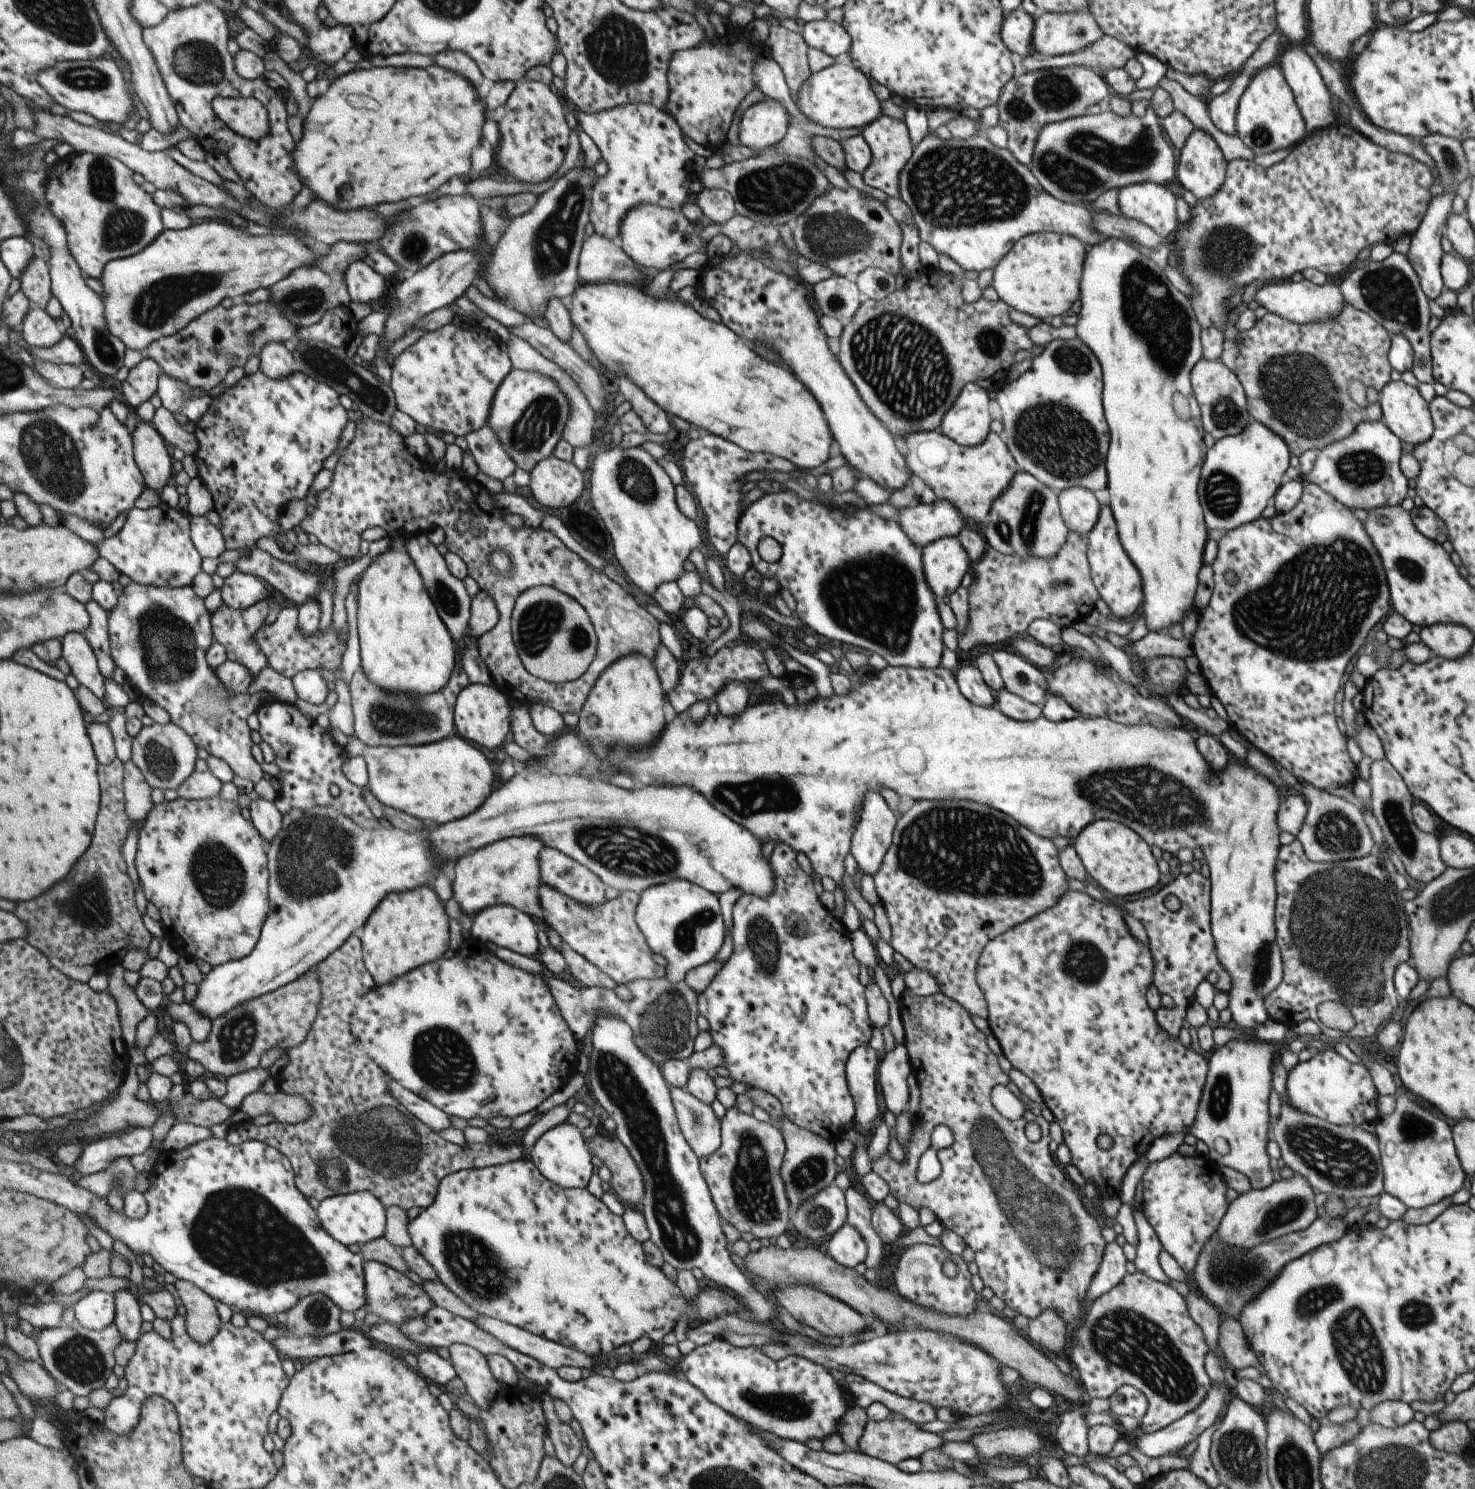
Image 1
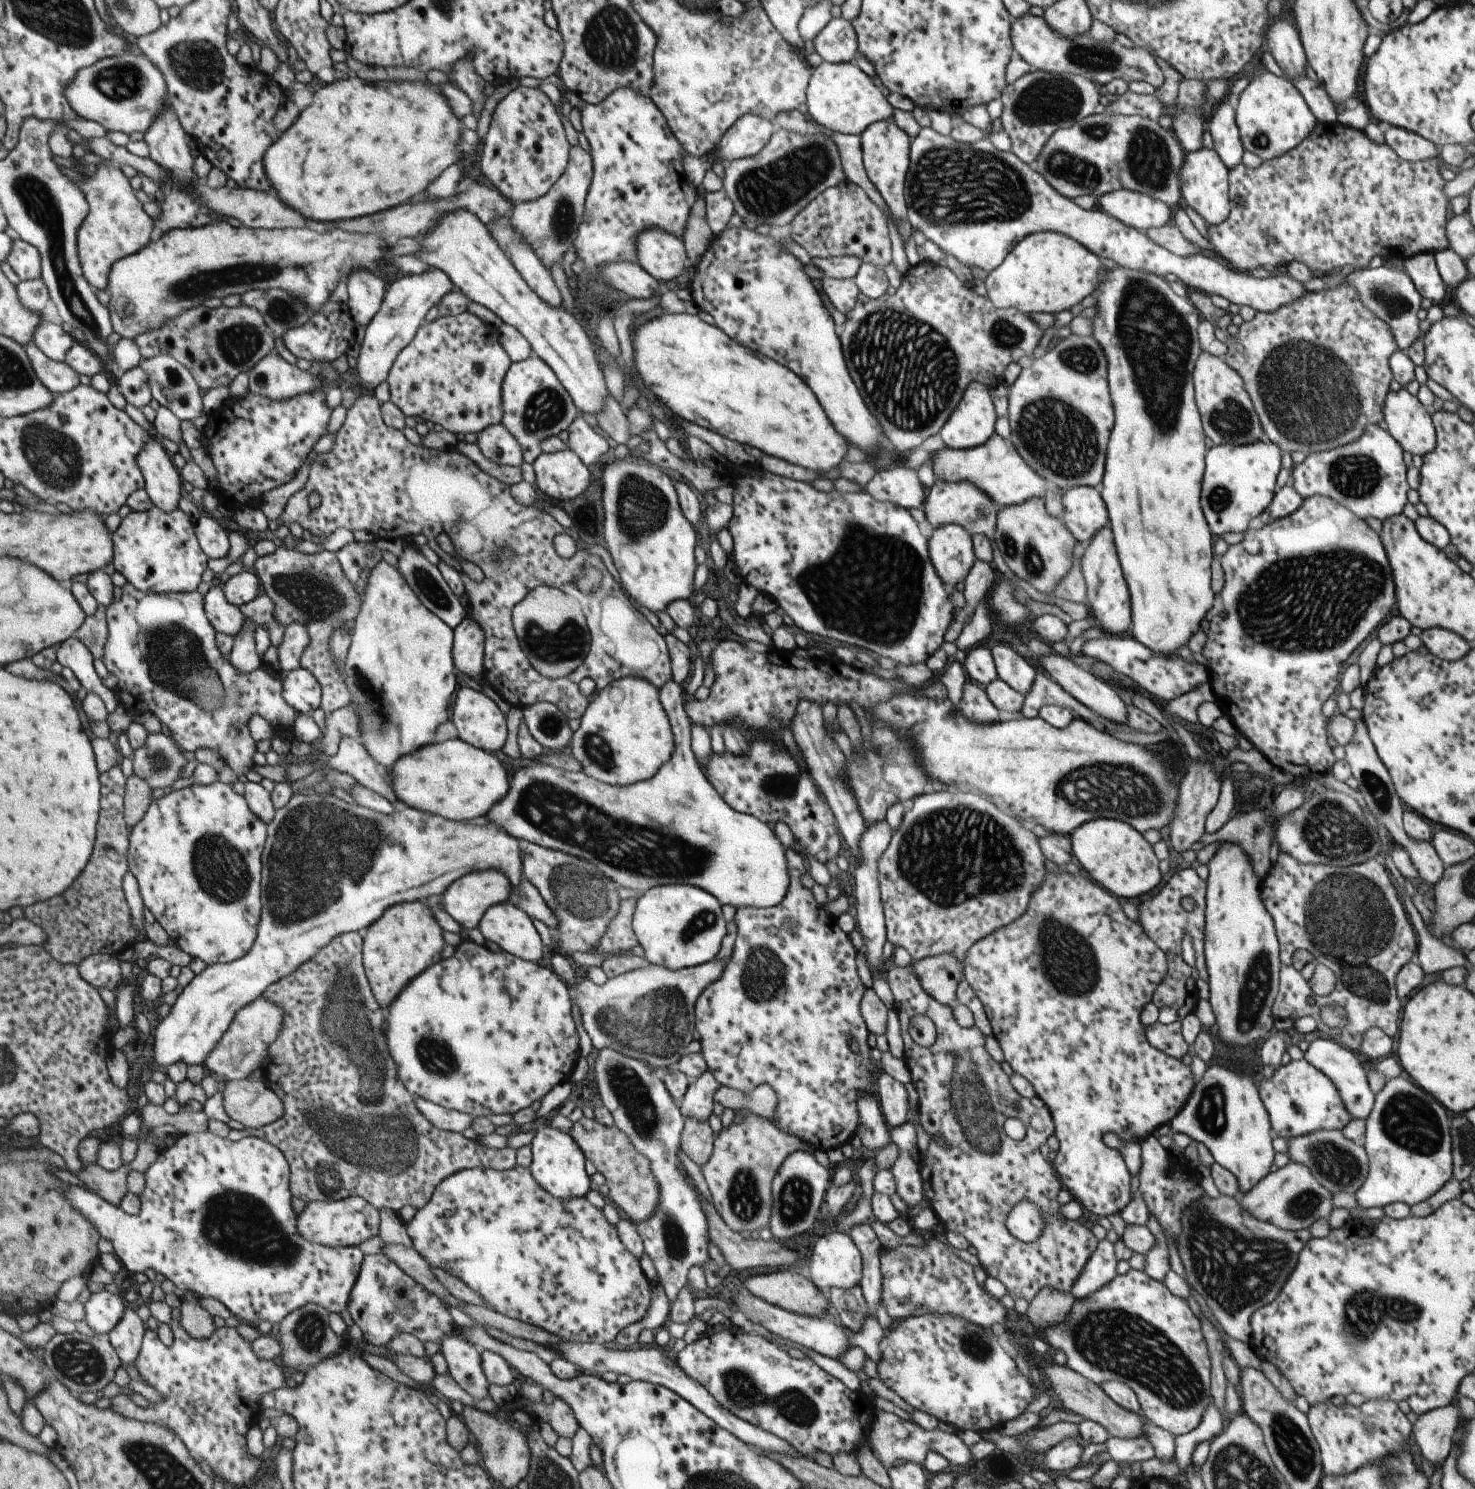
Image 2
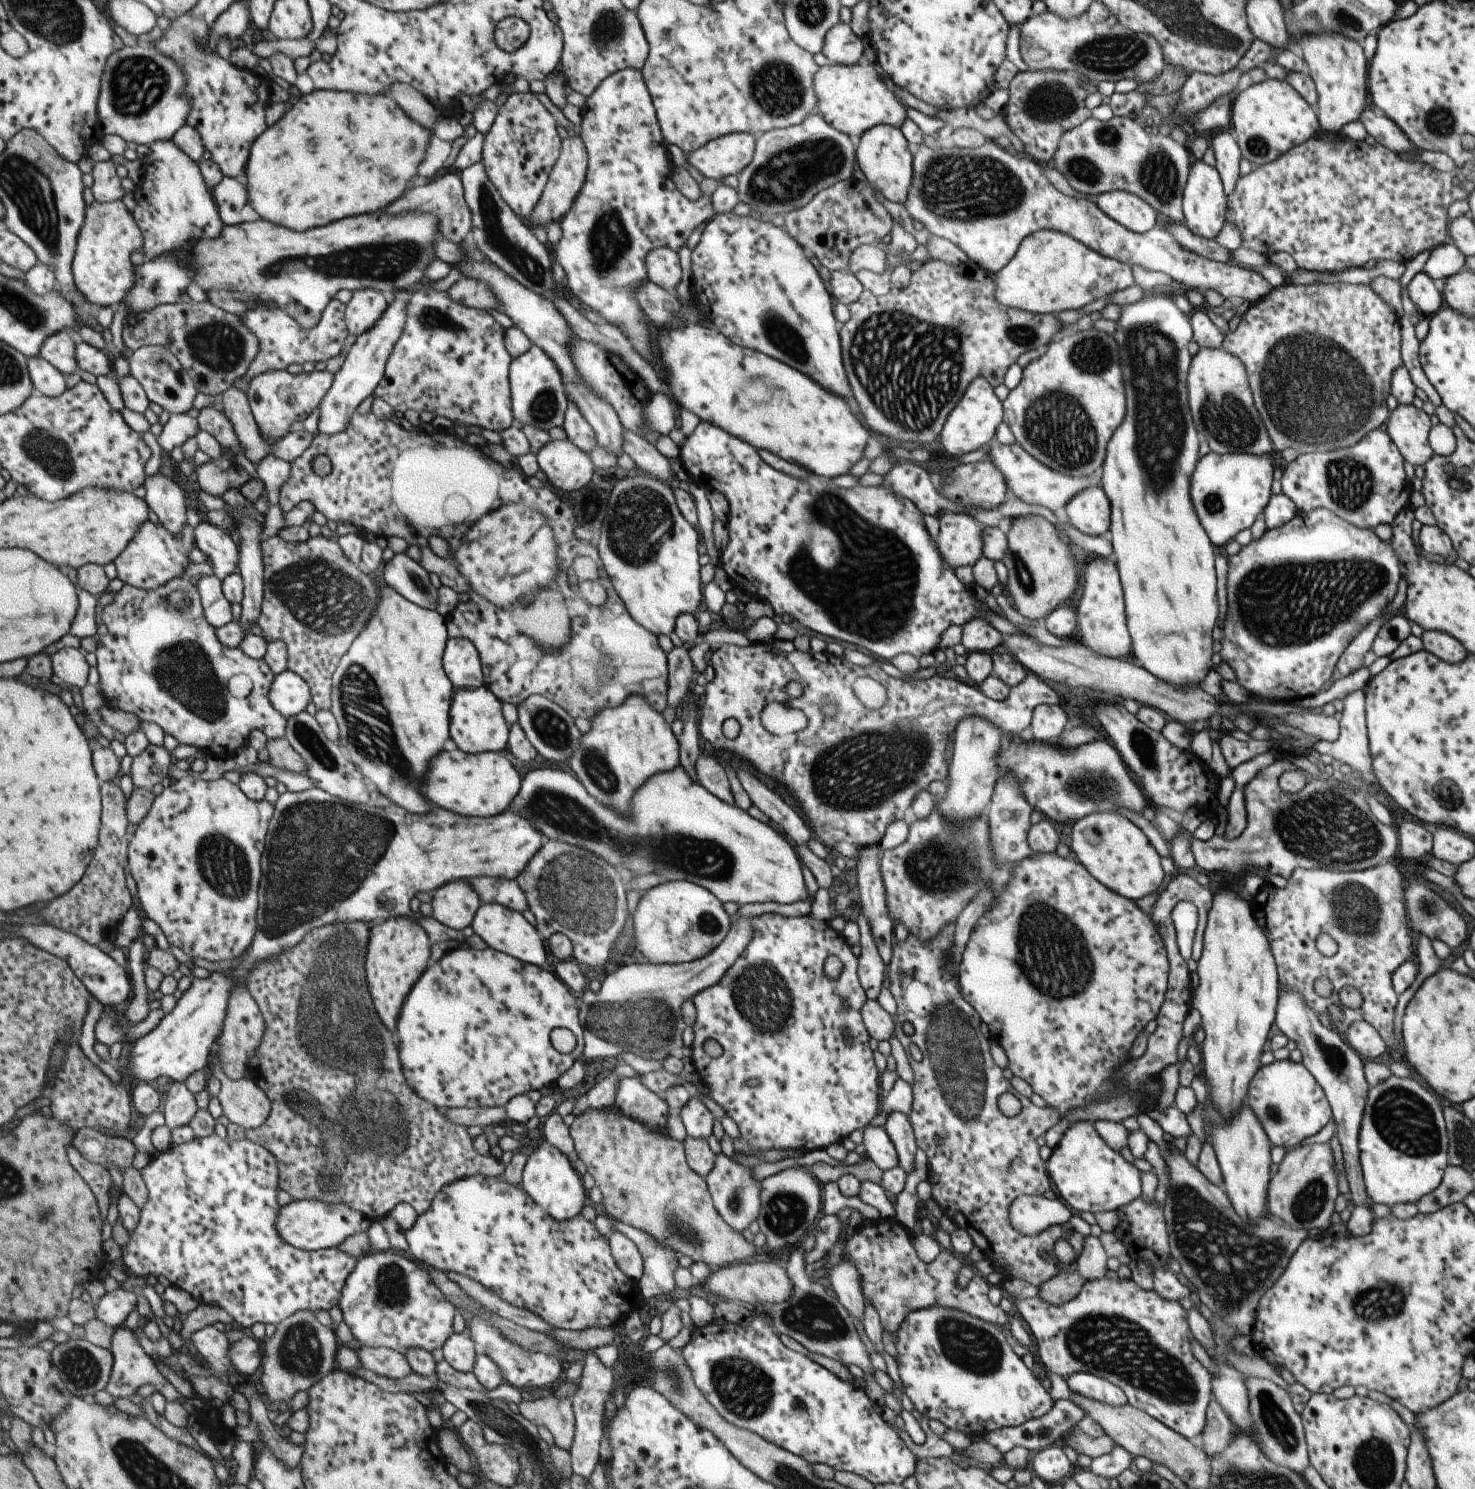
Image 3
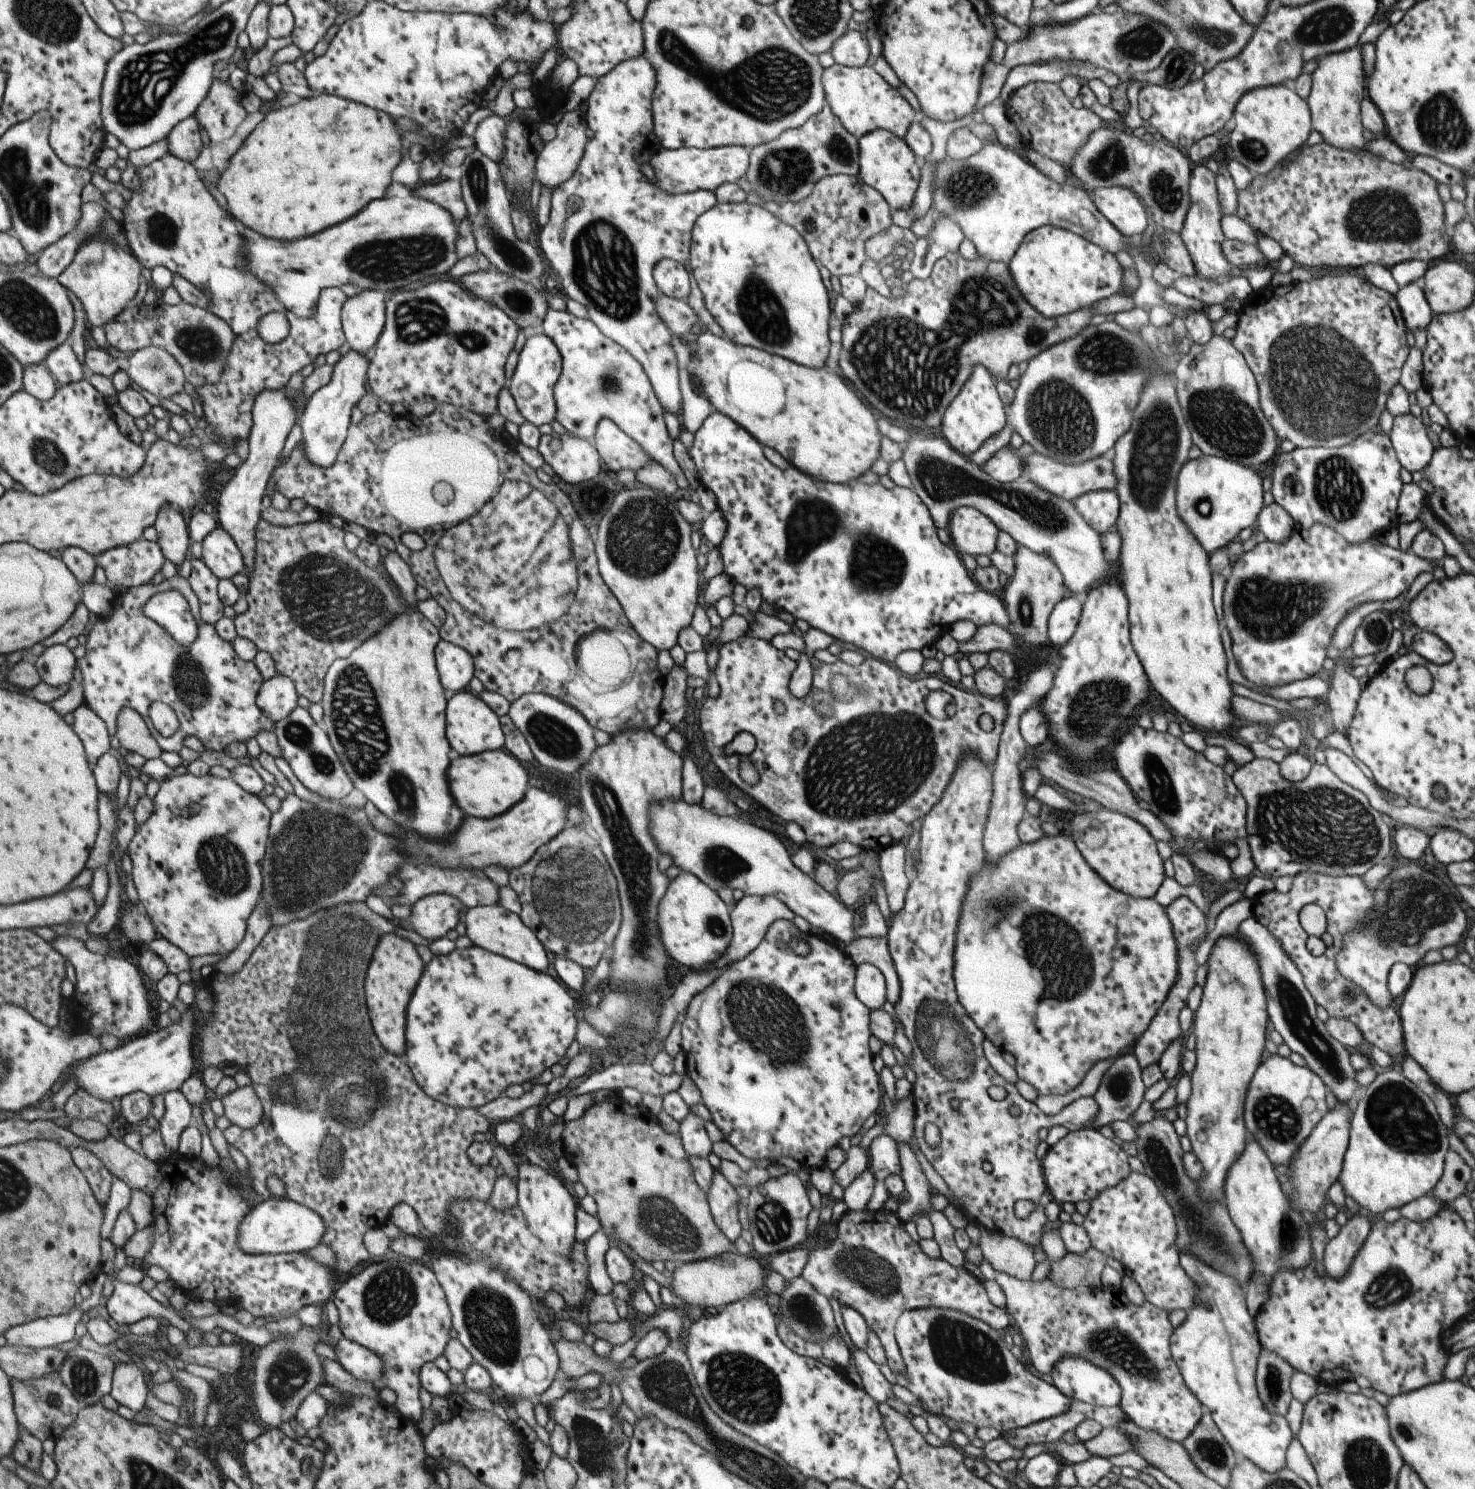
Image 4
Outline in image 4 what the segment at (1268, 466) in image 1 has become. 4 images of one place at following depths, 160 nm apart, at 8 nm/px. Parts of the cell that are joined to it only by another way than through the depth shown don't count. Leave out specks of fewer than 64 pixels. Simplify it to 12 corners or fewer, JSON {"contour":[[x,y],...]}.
{"contour":[[1202,454],[1179,470],[1181,520],[1210,554],[1255,526],[1262,479]]}

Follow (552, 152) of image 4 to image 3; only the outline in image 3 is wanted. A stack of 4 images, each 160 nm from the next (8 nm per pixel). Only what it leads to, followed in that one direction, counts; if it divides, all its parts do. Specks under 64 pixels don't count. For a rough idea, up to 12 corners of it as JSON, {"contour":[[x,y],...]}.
{"contour":[[578,136],[559,156],[526,221],[559,223],[585,183],[588,160]]}

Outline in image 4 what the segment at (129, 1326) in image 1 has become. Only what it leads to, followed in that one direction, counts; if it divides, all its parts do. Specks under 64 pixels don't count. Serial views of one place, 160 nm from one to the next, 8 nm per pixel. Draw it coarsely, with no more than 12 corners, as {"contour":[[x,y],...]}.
{"contour":[[119,1363],[112,1398],[135,1413],[149,1398],[145,1371]]}

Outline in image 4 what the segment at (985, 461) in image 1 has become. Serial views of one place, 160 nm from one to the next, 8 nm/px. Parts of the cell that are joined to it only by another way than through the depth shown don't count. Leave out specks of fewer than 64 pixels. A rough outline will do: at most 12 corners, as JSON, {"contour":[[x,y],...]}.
{"contour":[[1039,453],[1022,458],[1037,488],[1066,501],[1114,490],[1110,454],[1068,465]]}

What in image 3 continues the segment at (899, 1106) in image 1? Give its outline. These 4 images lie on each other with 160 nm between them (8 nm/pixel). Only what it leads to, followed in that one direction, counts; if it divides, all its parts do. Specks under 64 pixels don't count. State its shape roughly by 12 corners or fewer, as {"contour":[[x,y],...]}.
{"contour":[[886,1114],[883,1128],[907,1174],[918,1149],[908,1117]]}

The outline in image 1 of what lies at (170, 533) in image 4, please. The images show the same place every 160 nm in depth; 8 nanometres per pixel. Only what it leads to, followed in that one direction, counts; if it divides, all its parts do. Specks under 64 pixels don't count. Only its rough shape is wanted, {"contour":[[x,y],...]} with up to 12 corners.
{"contour":[[152,421],[133,431],[146,484],[159,497],[175,483],[166,437]]}

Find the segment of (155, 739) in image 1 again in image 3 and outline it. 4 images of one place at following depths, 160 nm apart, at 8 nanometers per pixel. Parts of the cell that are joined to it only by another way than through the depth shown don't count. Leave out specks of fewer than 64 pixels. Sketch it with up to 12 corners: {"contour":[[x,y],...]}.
{"contour":[[150,744],[133,758],[134,785],[153,790],[174,762],[165,746]]}

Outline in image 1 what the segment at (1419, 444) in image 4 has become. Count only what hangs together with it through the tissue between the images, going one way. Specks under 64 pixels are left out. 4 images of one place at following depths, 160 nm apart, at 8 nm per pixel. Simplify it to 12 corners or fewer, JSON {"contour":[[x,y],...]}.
{"contour":[[1401,379],[1378,392],[1382,423],[1407,444],[1424,443],[1432,418]]}

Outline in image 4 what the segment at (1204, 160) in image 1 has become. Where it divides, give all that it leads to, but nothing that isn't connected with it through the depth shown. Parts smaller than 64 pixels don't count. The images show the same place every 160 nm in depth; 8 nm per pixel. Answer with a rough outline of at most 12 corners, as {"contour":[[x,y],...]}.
{"contour":[[1190,170],[1179,233],[1197,276],[1243,277],[1252,291],[1273,275],[1240,270],[1220,249],[1223,214],[1214,174]]}

